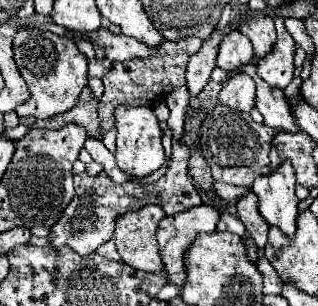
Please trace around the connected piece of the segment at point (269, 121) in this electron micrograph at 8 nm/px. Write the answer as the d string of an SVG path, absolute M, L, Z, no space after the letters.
M247 63L245 67L241 67L241 73L247 73L257 83L257 101L255 101L255 107L263 115L265 125L271 127L271 129L275 129L275 131L297 133L299 127L295 125L295 119L291 115L291 109L289 109L289 103L287 103L283 91L281 89L271 89L257 75L255 63Z

